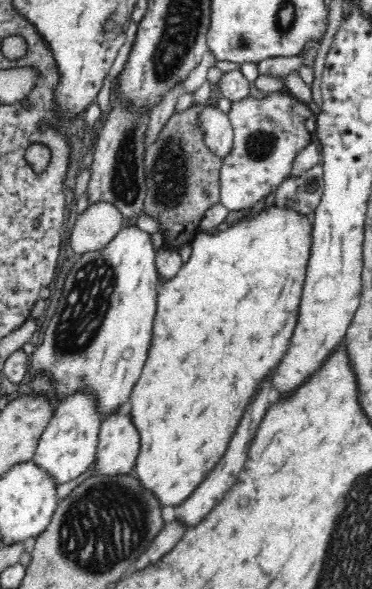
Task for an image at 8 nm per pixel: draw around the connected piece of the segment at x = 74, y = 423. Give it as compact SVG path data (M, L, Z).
M74 392L65 400L58 402L58 407L42 432L34 457L31 459L50 475L54 486L78 478L94 463L101 420L92 394Z

